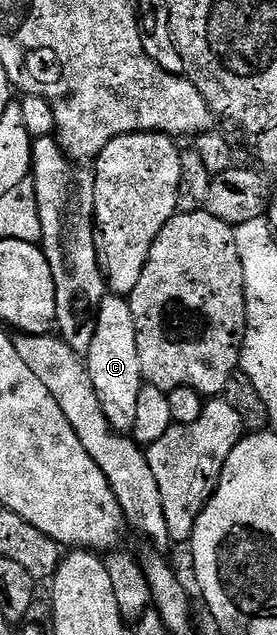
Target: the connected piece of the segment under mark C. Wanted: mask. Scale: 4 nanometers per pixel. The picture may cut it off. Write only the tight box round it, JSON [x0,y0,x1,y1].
[87,294,143,433]

